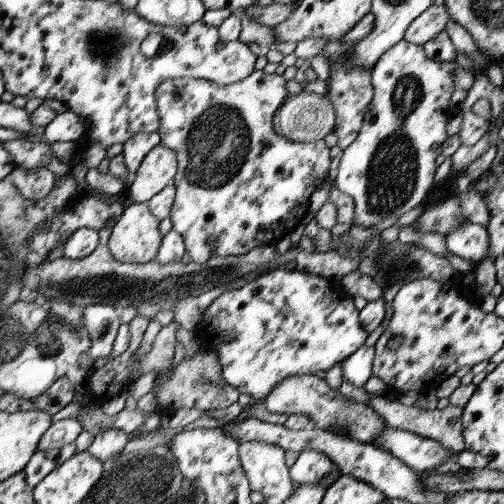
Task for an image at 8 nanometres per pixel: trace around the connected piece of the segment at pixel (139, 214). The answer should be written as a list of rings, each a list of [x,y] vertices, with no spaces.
[[[134,203],[125,208],[123,215],[112,227],[112,234],[108,240],[110,255],[120,263],[138,265],[150,263],[159,253],[163,236],[159,232],[159,221],[150,213],[147,203]]]

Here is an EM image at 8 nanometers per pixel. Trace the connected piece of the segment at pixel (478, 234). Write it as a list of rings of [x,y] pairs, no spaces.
[[[466,222],[453,229],[446,238],[446,248],[450,254],[476,264],[489,254],[489,235],[477,223]]]

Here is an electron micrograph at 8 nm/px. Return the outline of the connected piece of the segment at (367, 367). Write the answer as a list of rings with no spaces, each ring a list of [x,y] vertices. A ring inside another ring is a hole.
[[[364,344],[349,359],[342,363],[342,381],[350,382],[352,386],[365,388],[366,383],[373,376],[372,368],[375,358],[375,346]]]

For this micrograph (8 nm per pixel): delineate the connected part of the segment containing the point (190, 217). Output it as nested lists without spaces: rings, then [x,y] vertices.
[[[252,72],[251,76],[244,78],[240,83],[220,85],[207,79],[167,79],[157,89],[158,112],[160,127],[158,134],[162,138],[165,148],[171,149],[178,158],[178,172],[175,176],[173,186],[175,189],[175,200],[169,215],[172,229],[178,232],[184,240],[185,252],[190,255],[194,263],[205,264],[216,254],[220,257],[233,255],[244,255],[261,245],[276,246],[278,240],[290,234],[294,228],[301,225],[301,220],[310,211],[310,200],[312,194],[320,188],[328,177],[330,168],[330,150],[326,147],[324,140],[316,143],[300,143],[288,141],[274,131],[274,114],[282,107],[282,102],[288,97],[286,92],[286,80],[278,74],[266,74],[266,72]]]

